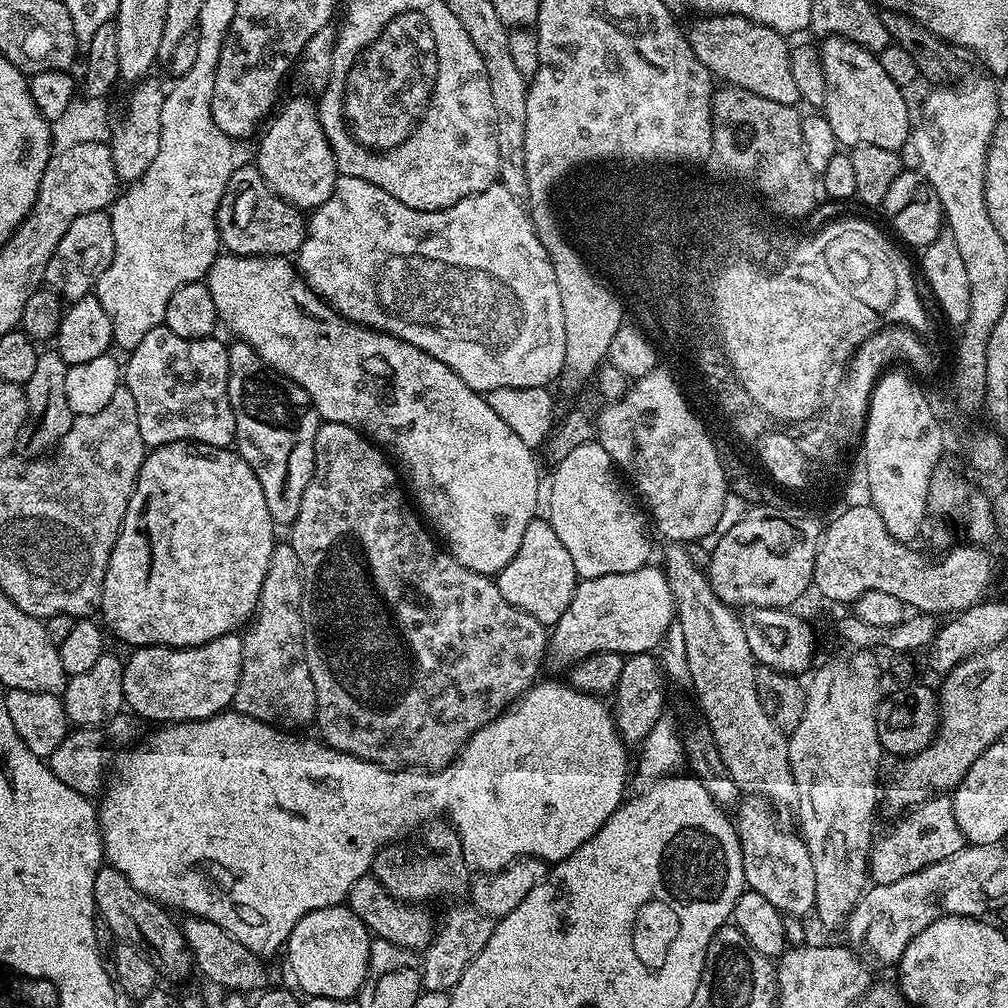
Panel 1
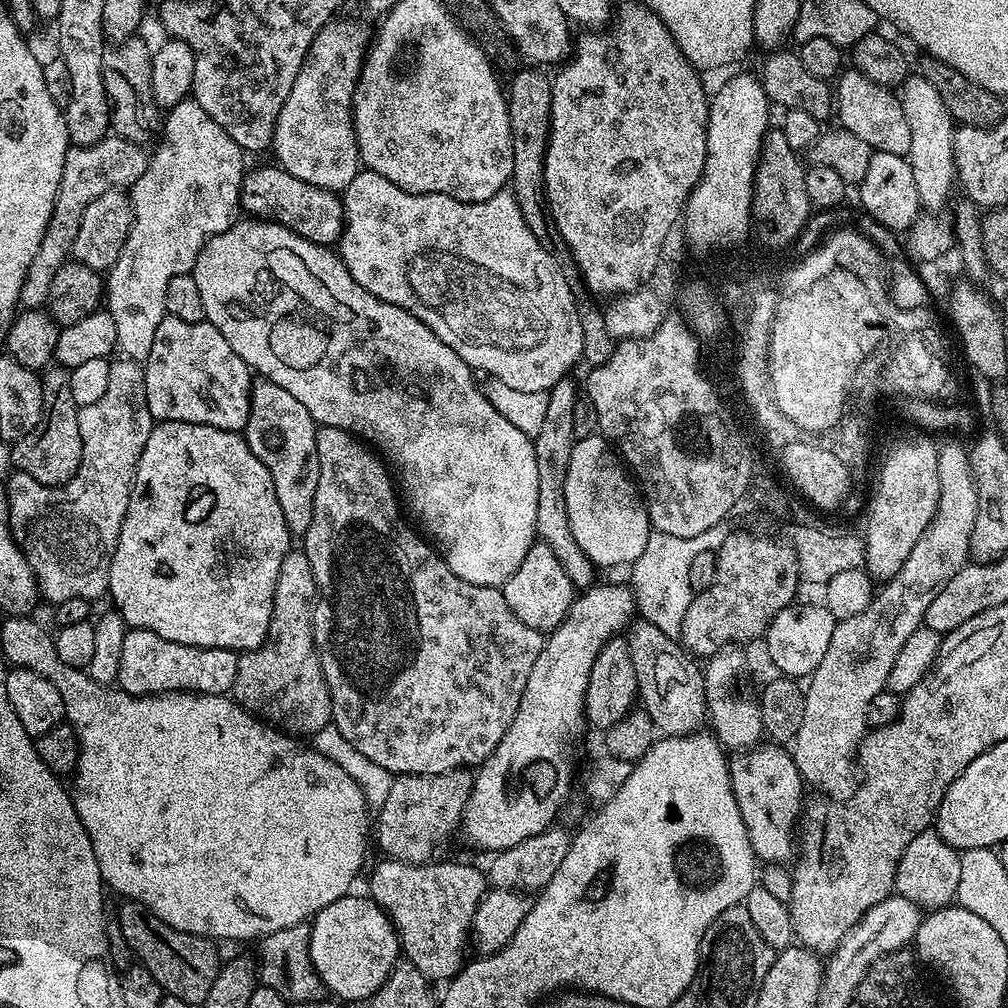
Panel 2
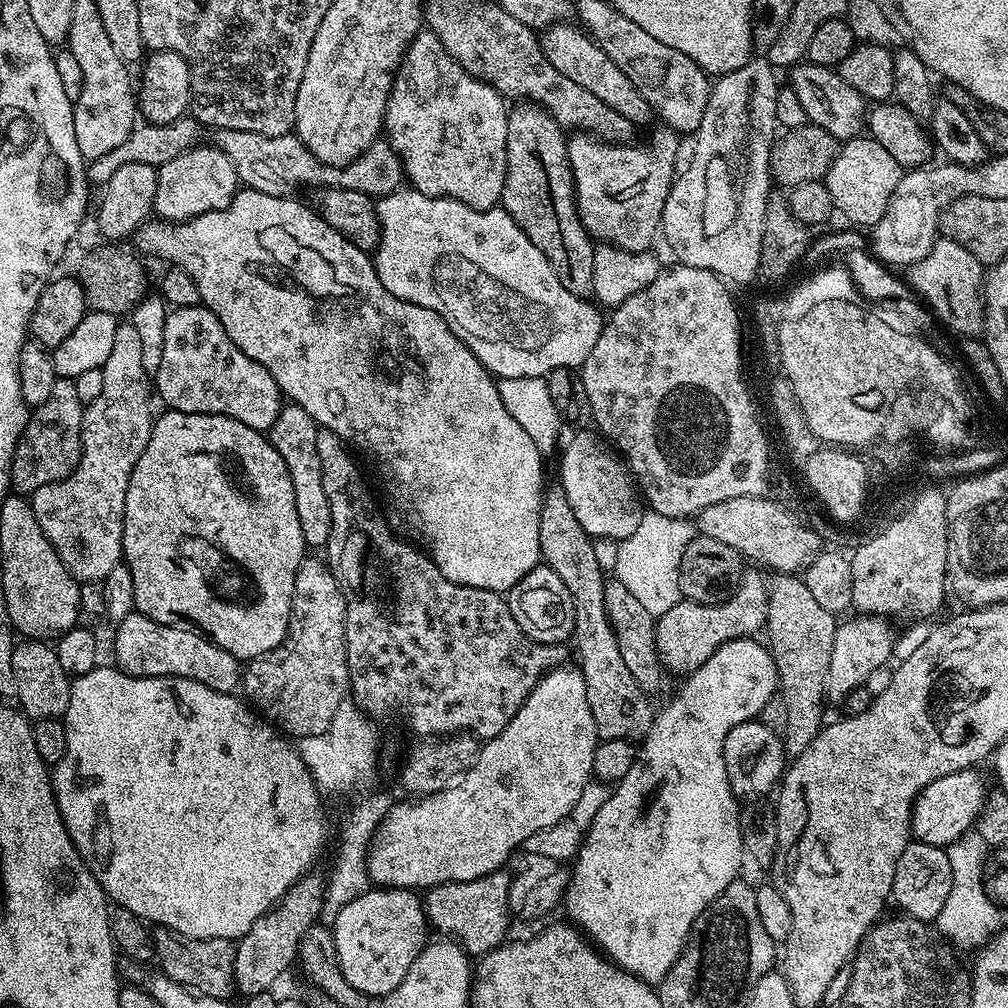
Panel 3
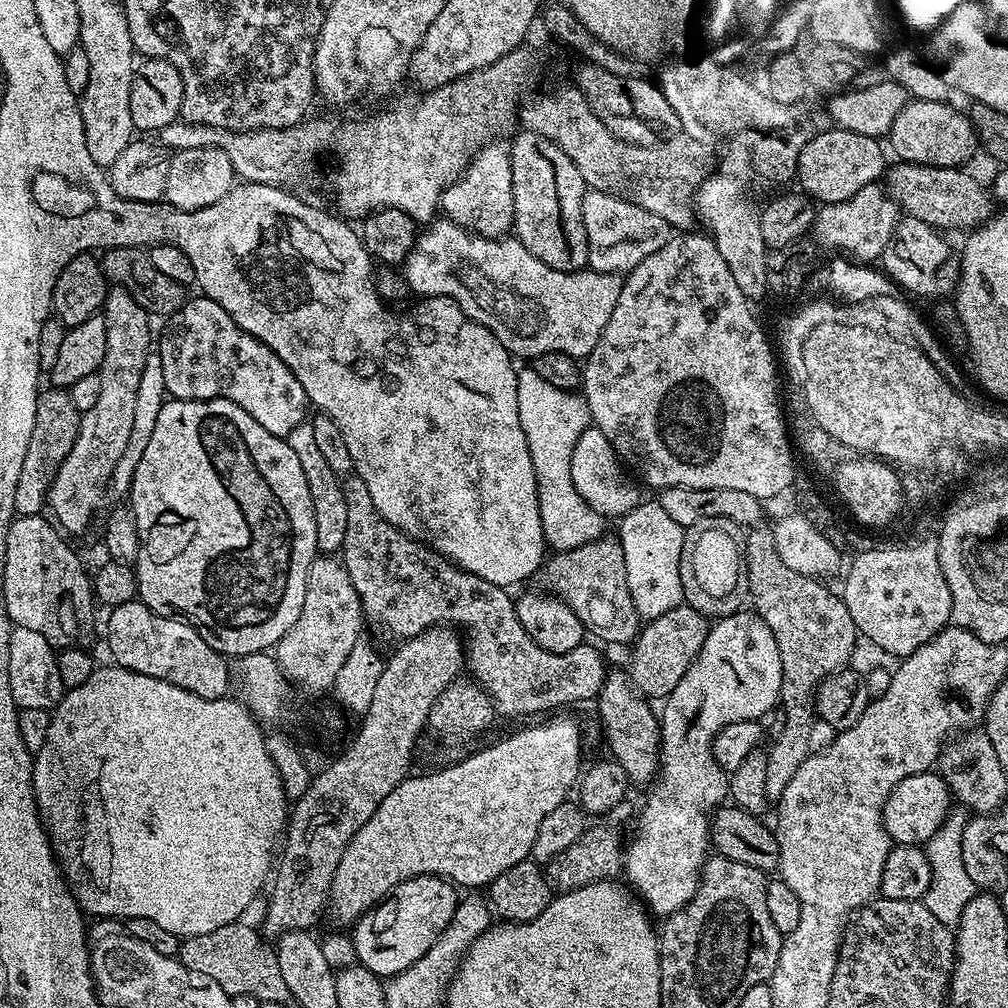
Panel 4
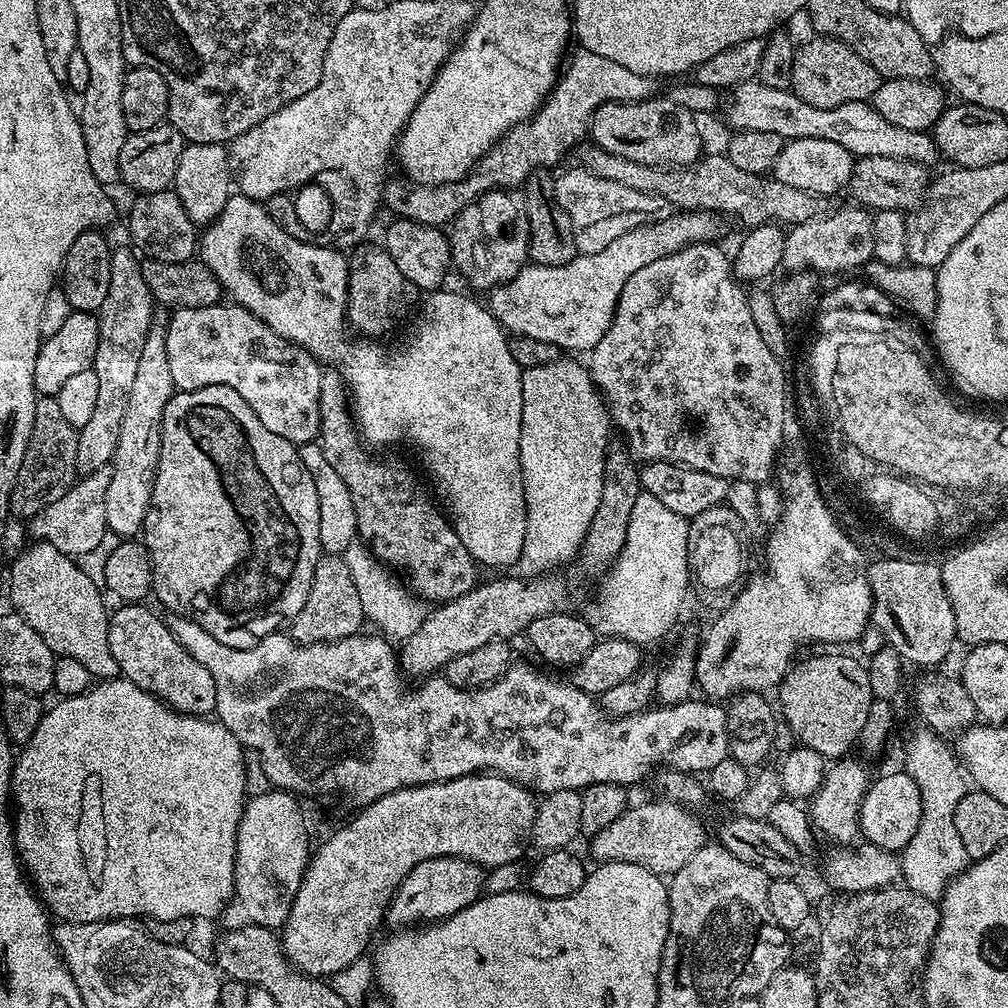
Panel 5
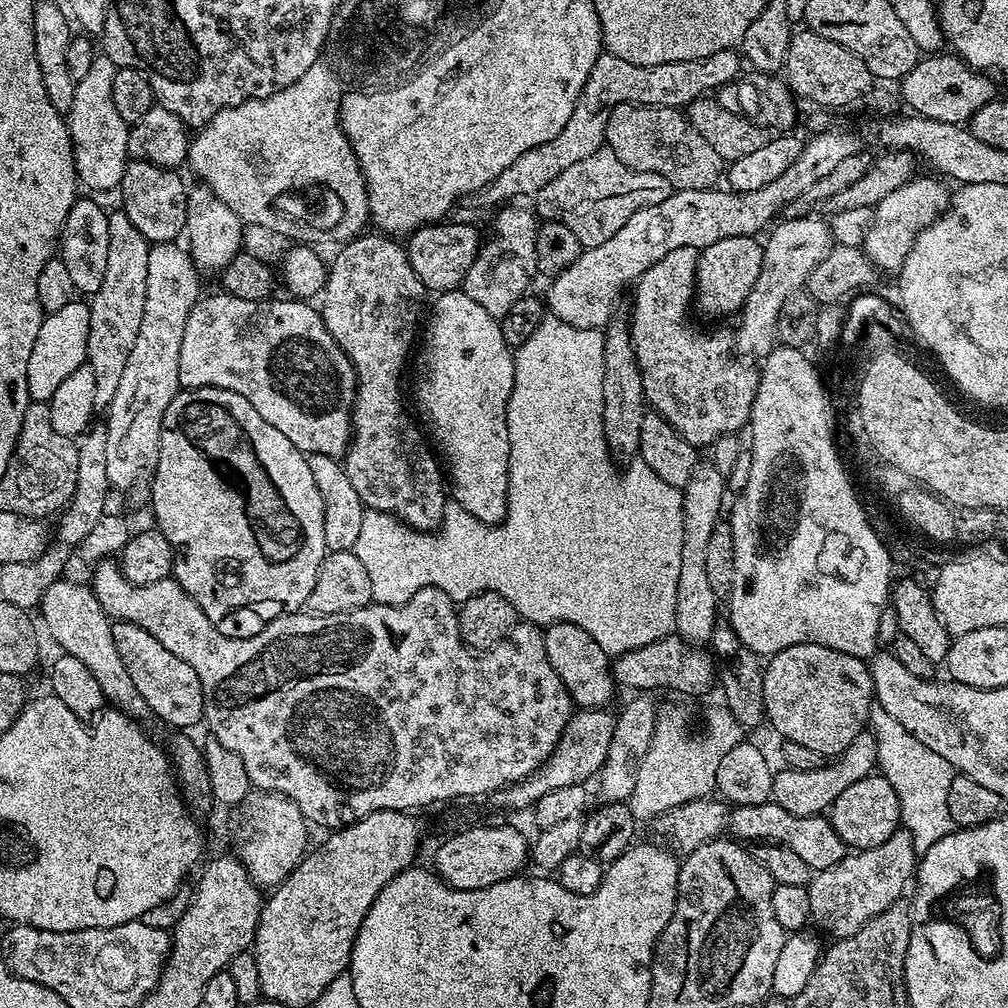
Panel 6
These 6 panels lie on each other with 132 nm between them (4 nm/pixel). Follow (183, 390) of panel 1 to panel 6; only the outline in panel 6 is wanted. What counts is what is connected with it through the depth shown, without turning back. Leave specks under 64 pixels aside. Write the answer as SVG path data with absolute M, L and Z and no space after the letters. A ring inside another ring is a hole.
M219 294L220 296L208 296L196 301L194 310L190 310L190 318L186 318L186 331L182 333L182 354L178 354L178 378L180 379L181 389L190 388L221 388L222 390L234 390L234 394L242 394L242 398L246 398L246 402L250 402L250 406L254 406L254 410L258 410L258 414L262 414L262 418L266 418L266 422L270 422L270 426L274 426L274 430L282 430L282 434L286 434L286 438L290 438L290 442L294 442L294 446L299 452L305 454L326 454L327 456L343 457L348 450L348 442L352 438L352 404L356 401L356 371L350 362L350 358L338 346L338 342L330 334L330 330L326 330L324 318L320 315L315 307L311 308L311 303L305 302L300 298L287 298L288 300L276 300L277 298L269 298L266 300L247 300L246 298L234 298L227 294Z

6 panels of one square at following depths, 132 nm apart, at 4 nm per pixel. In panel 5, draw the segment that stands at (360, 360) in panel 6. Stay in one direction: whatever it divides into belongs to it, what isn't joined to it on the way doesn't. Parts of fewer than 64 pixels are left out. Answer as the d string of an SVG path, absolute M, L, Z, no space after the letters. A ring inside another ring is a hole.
M365 243L363 246L357 247L351 253L348 261L347 323L350 325L353 333L363 334L368 338L380 338L383 337L383 332L390 331L399 320L406 319L408 311L412 307L412 311L417 307L418 299L416 300L416 296L418 296L418 290L414 286L414 282L410 282L410 278L406 278L406 274L402 274L402 270L398 270L394 258L390 258L390 254L383 246L376 245L375 248L374 245L367 244ZM332 374L329 377L329 380L327 377L326 382L321 383L318 394L320 411L318 443L322 454L326 454L326 462L334 466L335 472L342 477L342 482L346 482L346 486L350 489L350 498L354 501L354 514L358 514L359 539L381 564L392 570L401 568L406 575L412 576L410 588L419 599L425 602L447 602L466 594L478 583L476 577L478 565L470 550L462 546L462 538L458 538L451 519L439 507L436 509L432 505L431 498L424 493L423 486L416 481L415 474L406 465L399 464L396 460L375 460L371 456L373 453L366 447L357 429L348 387L339 376Z

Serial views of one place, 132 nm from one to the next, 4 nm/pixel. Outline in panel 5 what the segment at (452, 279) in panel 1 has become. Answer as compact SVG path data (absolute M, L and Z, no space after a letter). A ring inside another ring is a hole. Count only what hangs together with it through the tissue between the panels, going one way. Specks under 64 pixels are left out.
M683 210L673 211L672 215L667 216L664 220L653 220L649 223L643 224L641 228L630 230L626 234L622 234L622 238L614 238L614 242L610 242L610 246L606 246L606 250L598 250L598 254L586 254L585 256L576 255L573 260L566 262L566 266L542 266L541 264L529 263L525 268L517 274L514 279L505 284L500 284L497 288L491 289L487 293L486 307L489 312L495 316L496 321L500 327L507 330L509 333L526 336L528 338L538 338L538 342L550 342L554 346L558 346L562 350L570 351L572 354L580 354L576 352L584 352L584 354L591 353L594 346L598 346L598 342L602 342L602 338L606 334L606 330L610 330L610 322L616 313L618 306L618 298L622 294L622 290L628 287L628 280L634 275L638 274L638 270L642 270L642 266L650 266L650 262L658 262L658 258L666 258L670 254L674 254L678 250L682 250L690 244L707 244L709 242L719 241L720 236L721 217L714 212L686 212Z

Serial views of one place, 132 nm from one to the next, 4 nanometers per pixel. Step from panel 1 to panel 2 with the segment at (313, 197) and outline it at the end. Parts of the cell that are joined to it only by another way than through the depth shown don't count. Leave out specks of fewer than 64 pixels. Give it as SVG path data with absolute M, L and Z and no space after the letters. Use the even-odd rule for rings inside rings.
M340 19L329 20L314 38L302 70L290 86L290 98L278 114L270 145L276 151L275 163L294 178L337 194L354 182L362 168L352 125L352 95L370 47L370 32Z

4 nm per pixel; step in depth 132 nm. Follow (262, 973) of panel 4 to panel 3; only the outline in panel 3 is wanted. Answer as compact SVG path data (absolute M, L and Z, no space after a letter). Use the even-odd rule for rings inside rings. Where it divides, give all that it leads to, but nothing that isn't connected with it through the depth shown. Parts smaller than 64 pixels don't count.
M157 927L151 933L151 941L155 948L155 963L160 963L159 971L163 975L174 982L185 984L188 988L199 992L201 996L228 1000L233 995L236 986L234 978L236 946L233 941L222 938L199 940L161 927Z

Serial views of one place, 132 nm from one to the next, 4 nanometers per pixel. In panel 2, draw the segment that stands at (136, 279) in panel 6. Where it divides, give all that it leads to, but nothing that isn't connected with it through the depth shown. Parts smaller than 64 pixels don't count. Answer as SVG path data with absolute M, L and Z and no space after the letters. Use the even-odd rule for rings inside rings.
M127 358L113 359L110 363L110 379L106 385L106 391L102 393L102 398L94 402L94 406L86 406L78 411L78 434L82 434L82 462L80 469L74 474L70 482L60 485L59 488L48 488L42 482L34 482L30 474L25 472L13 471L12 477L6 481L8 490L8 521L12 537L15 538L16 544L24 551L26 562L34 570L36 586L41 597L44 596L49 600L52 606L68 601L70 598L82 598L89 602L95 602L101 595L102 597L108 591L108 579L110 578L110 562L114 558L114 550L118 546L118 534L122 530L122 522L126 518L126 506L130 502L132 493L132 479L136 477L136 467L138 458L142 458L142 446L146 446L146 438L150 438L152 425L154 423L150 410L146 406L146 382L144 381L143 367L137 361Z

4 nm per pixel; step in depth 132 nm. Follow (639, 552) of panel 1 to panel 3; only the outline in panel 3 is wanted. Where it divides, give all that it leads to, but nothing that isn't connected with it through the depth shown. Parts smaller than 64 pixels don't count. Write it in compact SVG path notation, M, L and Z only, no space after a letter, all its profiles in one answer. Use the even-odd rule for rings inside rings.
M576 430L571 434L573 436L569 438L568 445L567 440L563 445L564 453L563 448L559 453L561 456L558 482L566 490L566 498L570 498L570 506L574 510L574 515L578 517L578 522L582 522L582 530L586 530L593 538L601 536L602 539L613 542L630 538L630 534L638 530L638 522L642 522L645 509L638 495L638 485L629 472L627 463L595 431Z

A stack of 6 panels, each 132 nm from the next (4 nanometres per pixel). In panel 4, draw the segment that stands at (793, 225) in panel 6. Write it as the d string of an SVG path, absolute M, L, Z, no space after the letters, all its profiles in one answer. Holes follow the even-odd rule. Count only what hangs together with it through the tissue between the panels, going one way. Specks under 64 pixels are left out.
M879 183L871 184L870 186L866 186L862 190L858 192L856 196L852 196L849 200L843 200L838 204L825 204L823 207L817 211L816 214L816 223L814 225L814 240L817 245L823 246L825 244L828 248L841 248L841 253L847 254L849 257L855 258L860 262L876 262L883 257L884 251L886 250L886 246L890 241L892 241L892 236L896 232L896 226L898 221L901 219L902 213L899 208L896 207L896 203L892 201L892 197L888 195L887 191Z

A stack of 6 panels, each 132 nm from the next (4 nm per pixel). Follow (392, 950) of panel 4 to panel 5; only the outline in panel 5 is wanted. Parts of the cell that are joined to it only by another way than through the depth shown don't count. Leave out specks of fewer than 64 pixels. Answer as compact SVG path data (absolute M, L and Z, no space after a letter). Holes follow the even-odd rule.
M439 856L426 862L418 862L418 866L414 866L414 870L406 874L393 894L386 913L387 923L392 923L393 929L403 930L425 922L439 922L458 914L458 910L466 910L466 906L480 899L485 891L485 875L485 869L465 856Z

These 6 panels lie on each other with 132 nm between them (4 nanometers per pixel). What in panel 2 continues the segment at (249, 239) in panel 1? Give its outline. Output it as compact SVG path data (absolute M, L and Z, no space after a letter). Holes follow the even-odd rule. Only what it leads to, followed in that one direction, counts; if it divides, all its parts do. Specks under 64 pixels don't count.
M279 166L245 171L240 187L240 206L249 217L275 220L315 244L332 246L340 239L344 226L344 201L325 188L310 186L302 178L294 178Z

